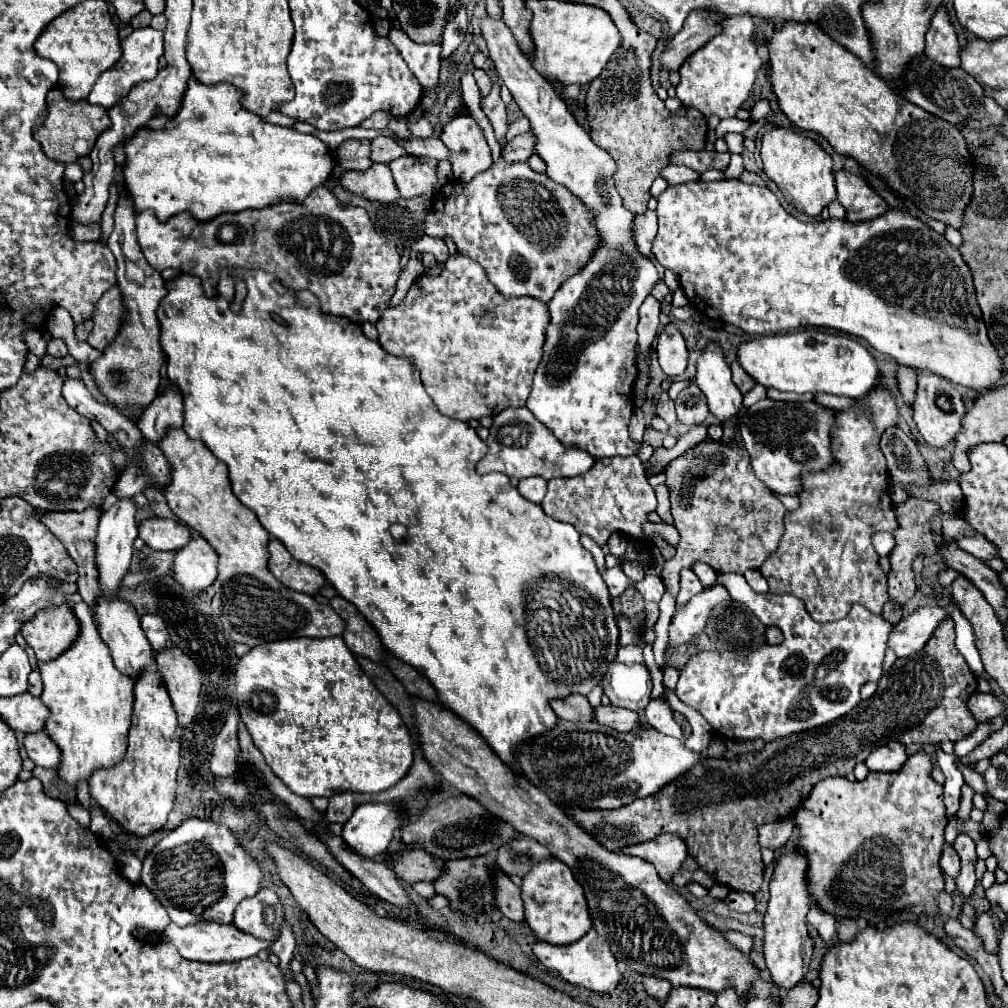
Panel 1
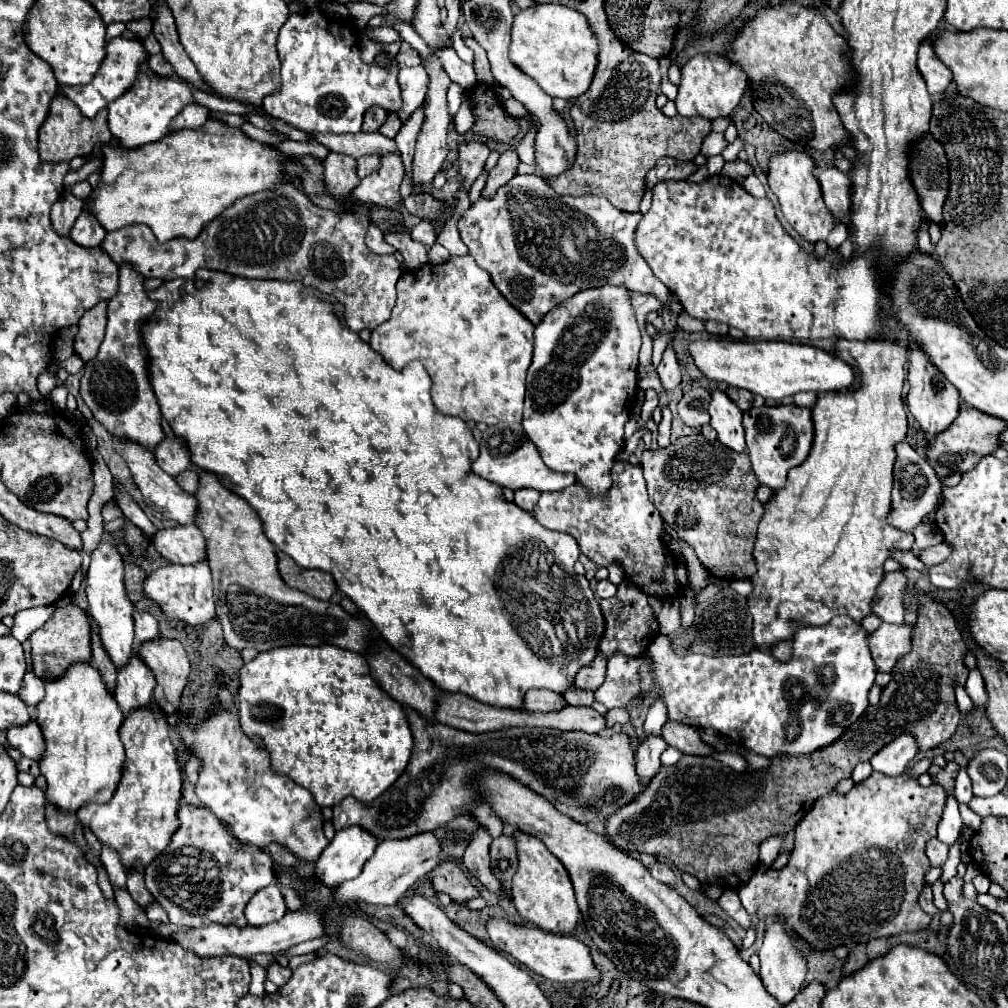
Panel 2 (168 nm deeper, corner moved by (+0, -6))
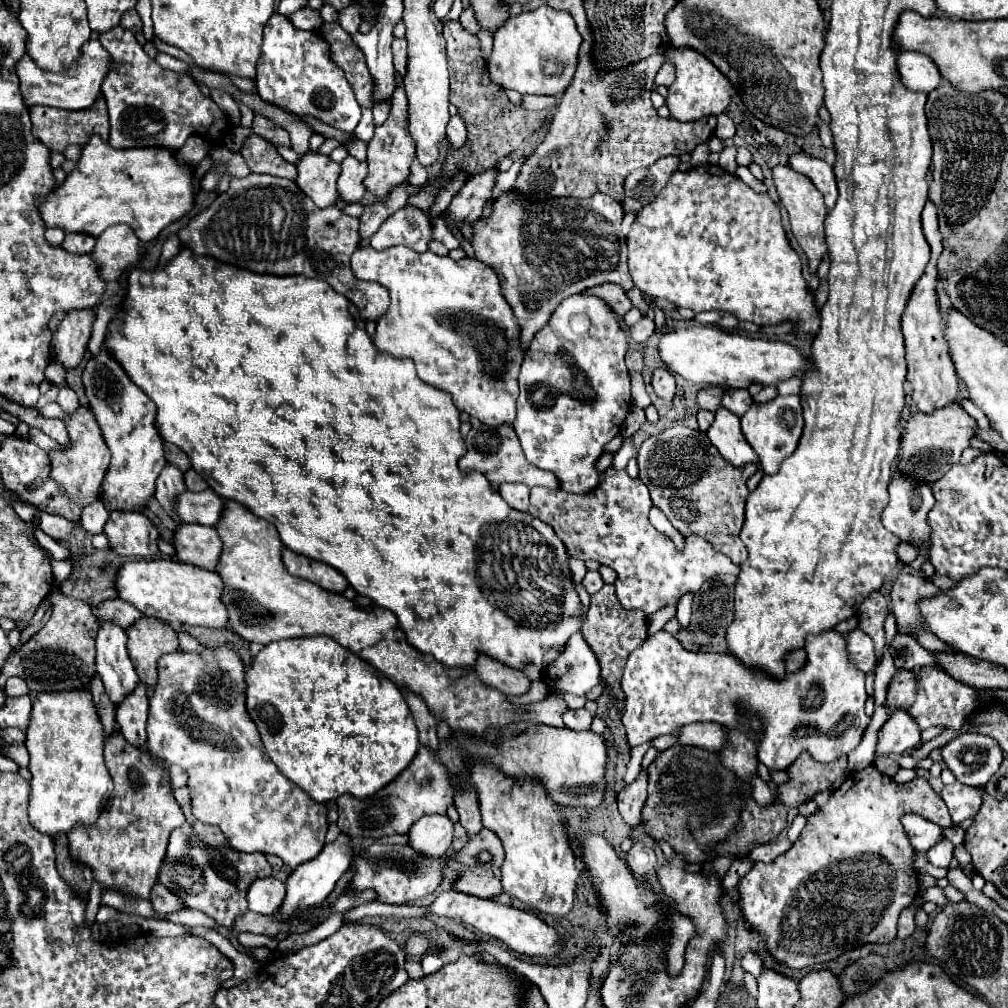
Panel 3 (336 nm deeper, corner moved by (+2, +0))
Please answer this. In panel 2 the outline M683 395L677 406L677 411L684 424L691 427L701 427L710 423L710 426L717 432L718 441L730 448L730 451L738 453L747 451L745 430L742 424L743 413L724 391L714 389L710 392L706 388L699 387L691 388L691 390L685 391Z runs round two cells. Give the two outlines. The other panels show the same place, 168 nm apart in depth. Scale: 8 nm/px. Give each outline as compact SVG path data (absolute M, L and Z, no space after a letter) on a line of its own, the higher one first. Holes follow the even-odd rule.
M691 388L685 391L678 404L678 414L682 417L684 424L691 427L701 427L709 424L711 416L709 407L711 392L706 388Z
M719 389L711 391L709 414L710 426L717 432L717 439L721 444L730 448L730 451L738 453L747 451L742 424L743 413L724 391Z

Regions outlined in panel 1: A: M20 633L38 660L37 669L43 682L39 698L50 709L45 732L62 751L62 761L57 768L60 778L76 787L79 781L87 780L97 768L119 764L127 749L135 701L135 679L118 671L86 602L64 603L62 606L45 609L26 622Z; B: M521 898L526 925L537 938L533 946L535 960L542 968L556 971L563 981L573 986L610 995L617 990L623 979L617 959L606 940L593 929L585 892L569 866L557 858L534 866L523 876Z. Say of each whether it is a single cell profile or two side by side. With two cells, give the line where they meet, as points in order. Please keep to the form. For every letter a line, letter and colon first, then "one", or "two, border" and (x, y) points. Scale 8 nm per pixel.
A: two, border (70, 604), (73, 616), (77, 620), (77, 634), (55, 657), (38, 661)
B: two, border (592, 929), (578, 941), (573, 941), (568, 945), (558, 946), (545, 941), (537, 941)

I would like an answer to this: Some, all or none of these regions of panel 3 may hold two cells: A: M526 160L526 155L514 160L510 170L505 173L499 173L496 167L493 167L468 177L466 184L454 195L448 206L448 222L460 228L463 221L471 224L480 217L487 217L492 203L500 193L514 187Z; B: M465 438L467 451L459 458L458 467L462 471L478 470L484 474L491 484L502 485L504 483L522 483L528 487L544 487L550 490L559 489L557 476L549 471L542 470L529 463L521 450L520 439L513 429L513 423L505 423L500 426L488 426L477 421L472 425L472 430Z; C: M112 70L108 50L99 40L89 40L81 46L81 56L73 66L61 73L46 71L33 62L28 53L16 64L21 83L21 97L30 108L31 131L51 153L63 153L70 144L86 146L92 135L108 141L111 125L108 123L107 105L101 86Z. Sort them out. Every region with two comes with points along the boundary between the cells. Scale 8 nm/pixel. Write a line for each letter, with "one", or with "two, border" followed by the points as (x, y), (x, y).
A: two, border (499, 174), (495, 177), (492, 193), (485, 203), (481, 216)
B: one
C: two, border (100, 94), (86, 109), (70, 110), (42, 104), (35, 104), (29, 107)

